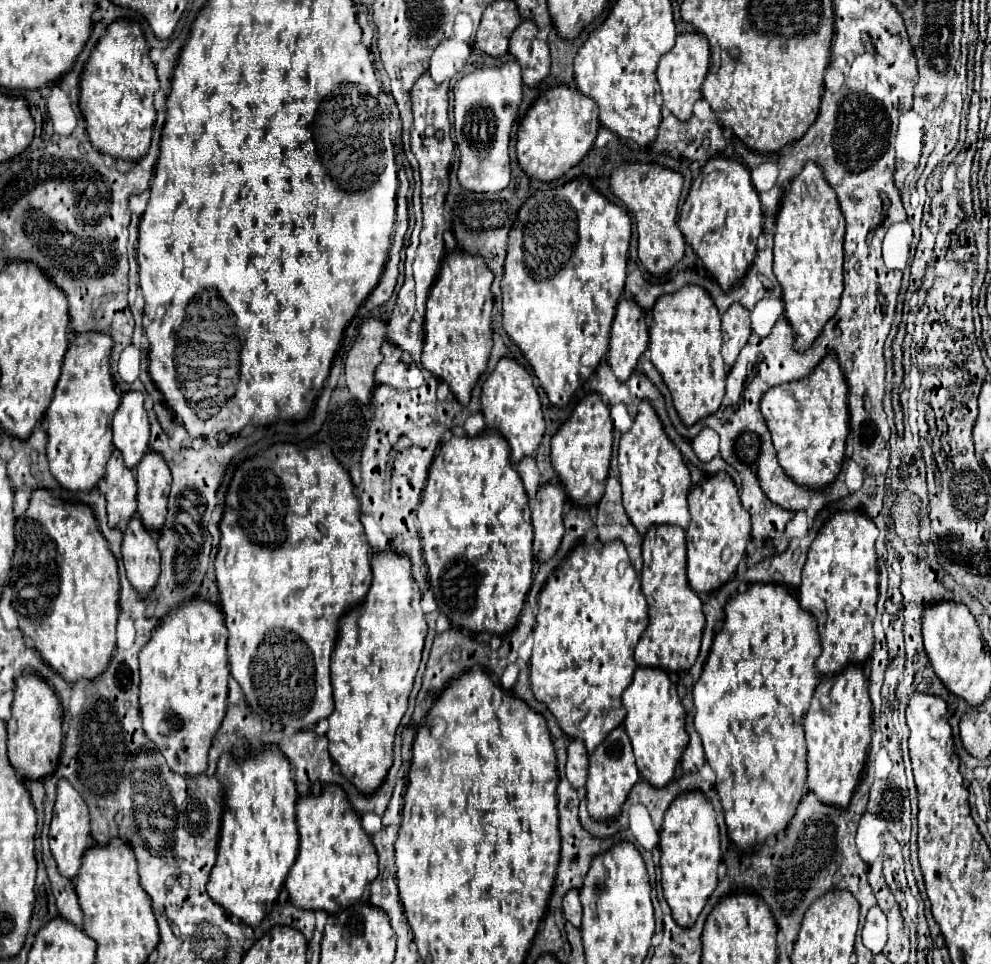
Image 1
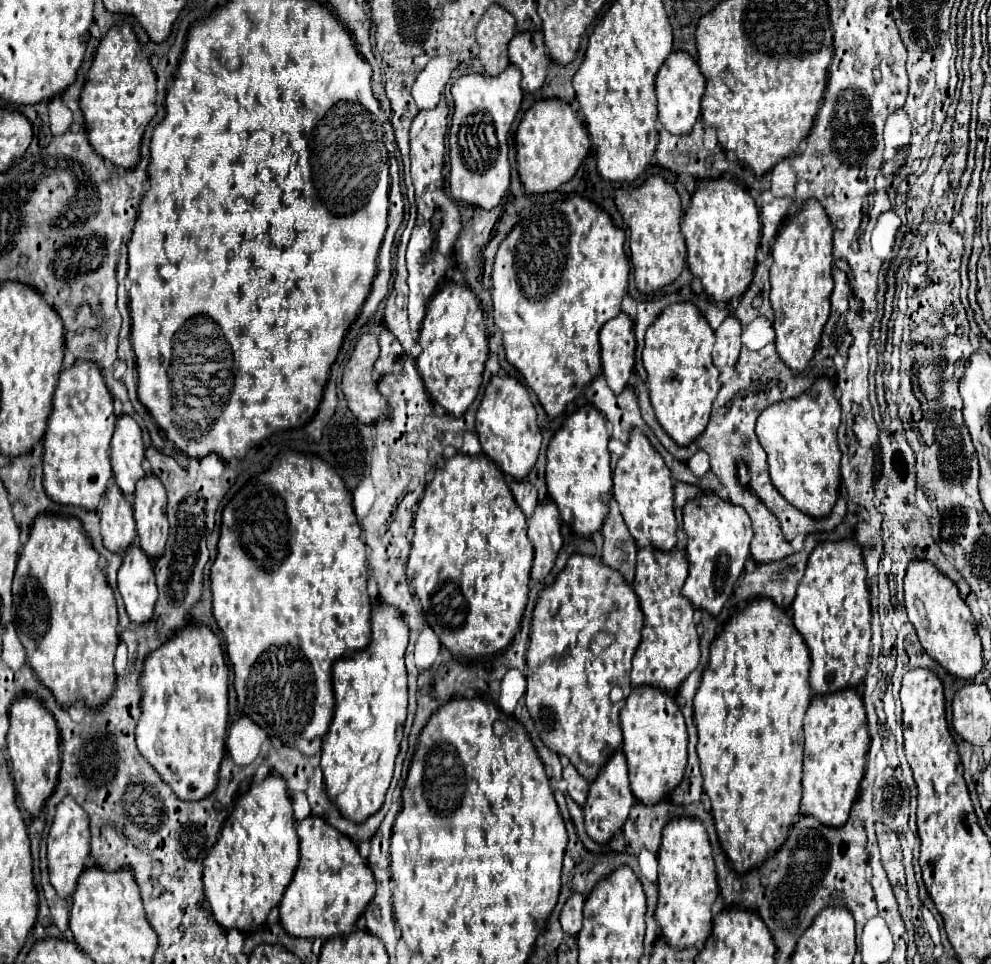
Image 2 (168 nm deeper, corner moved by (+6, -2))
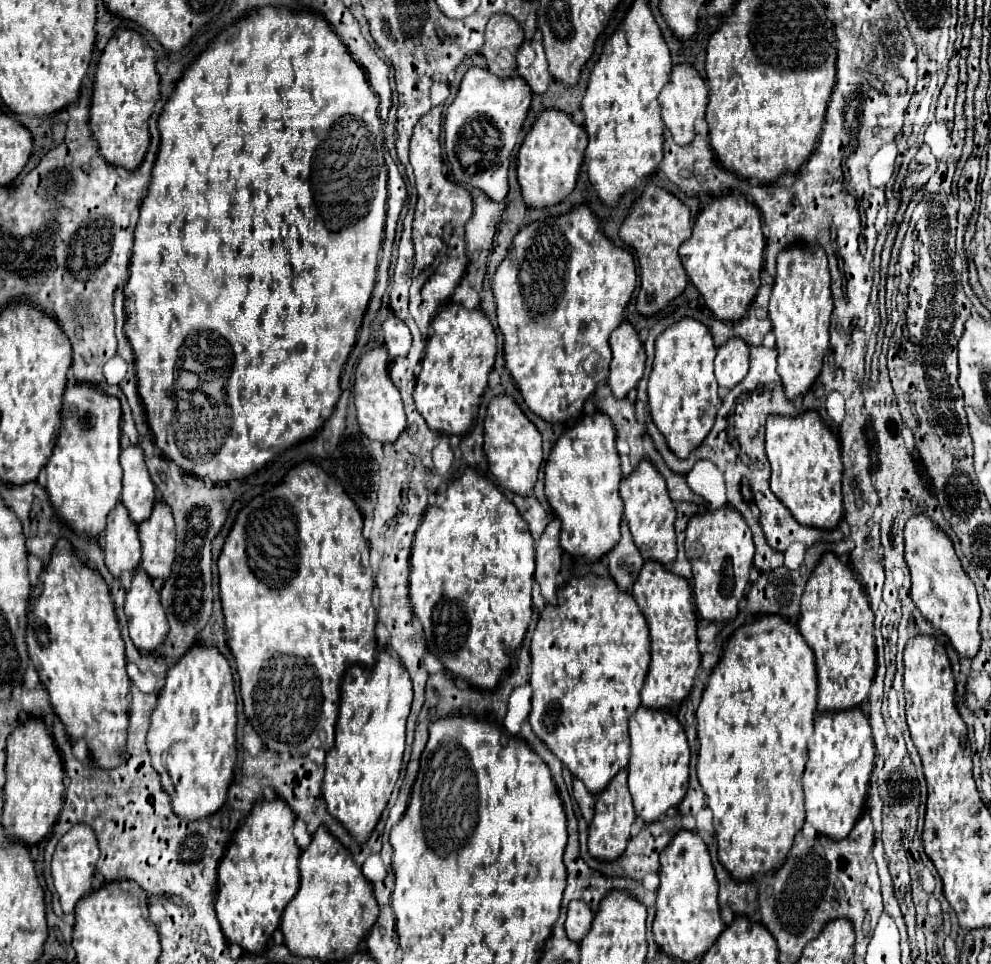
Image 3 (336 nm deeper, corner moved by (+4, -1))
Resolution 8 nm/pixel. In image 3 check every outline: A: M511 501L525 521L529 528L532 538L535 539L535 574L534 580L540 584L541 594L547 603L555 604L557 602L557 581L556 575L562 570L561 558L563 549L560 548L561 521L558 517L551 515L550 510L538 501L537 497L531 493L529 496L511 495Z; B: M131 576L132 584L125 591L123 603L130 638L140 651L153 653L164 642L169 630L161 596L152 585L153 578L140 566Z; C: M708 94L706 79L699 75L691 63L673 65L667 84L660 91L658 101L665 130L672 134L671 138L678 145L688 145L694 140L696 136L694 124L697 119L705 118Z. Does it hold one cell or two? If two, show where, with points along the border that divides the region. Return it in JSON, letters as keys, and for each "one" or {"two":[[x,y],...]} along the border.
{"A":{"two":[[552,515],[545,524],[541,534],[535,540]]},"B":"one","C":"one"}

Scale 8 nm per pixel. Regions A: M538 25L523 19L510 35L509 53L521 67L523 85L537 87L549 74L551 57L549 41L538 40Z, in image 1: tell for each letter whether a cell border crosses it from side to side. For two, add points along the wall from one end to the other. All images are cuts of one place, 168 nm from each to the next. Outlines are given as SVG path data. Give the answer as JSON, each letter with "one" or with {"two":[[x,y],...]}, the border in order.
{"A":"one"}

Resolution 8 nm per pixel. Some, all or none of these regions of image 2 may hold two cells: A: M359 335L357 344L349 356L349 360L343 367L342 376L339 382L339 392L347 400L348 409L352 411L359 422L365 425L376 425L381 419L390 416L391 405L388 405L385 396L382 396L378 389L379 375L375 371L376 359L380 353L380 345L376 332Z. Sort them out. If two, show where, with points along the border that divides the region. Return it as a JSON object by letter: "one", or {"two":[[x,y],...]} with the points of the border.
{"A":"one"}

